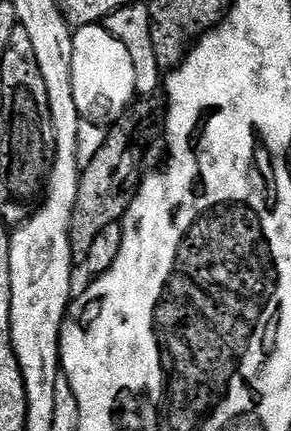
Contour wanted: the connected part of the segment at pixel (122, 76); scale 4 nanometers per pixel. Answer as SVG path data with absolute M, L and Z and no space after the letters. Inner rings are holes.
M101 22L74 31L71 82L75 106L79 114L89 122L116 121L117 117L128 113L138 95L135 66L131 66L131 54L127 54L127 46L123 46L123 42L119 42L119 38L107 31Z

